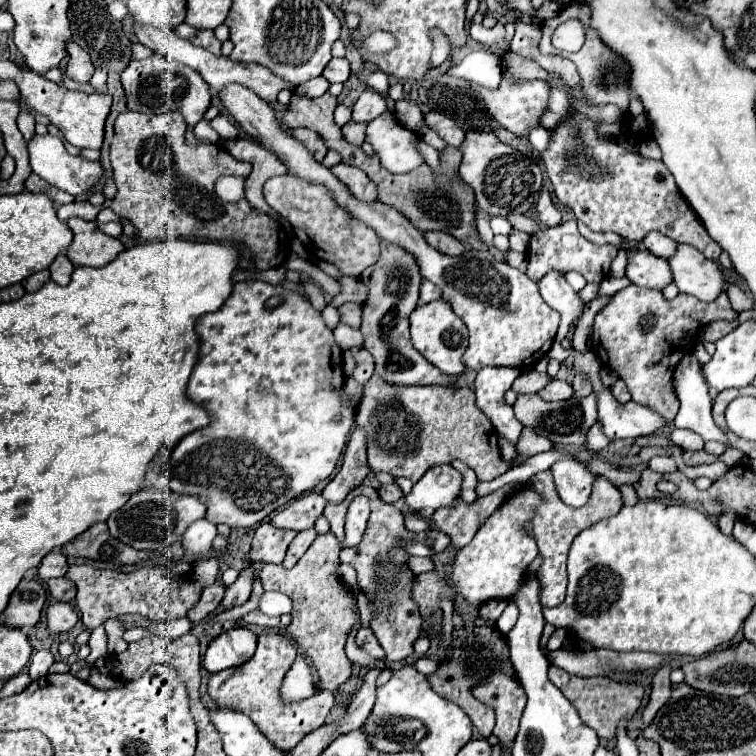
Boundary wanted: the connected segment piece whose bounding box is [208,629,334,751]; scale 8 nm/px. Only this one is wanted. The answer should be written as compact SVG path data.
M268 629L258 637L258 649L246 665L214 673L208 681L208 693L218 705L234 705L234 709L242 709L242 713L246 713L258 725L258 729L262 729L262 733L270 743L286 751L294 749L296 743L308 733L322 727L326 715L334 705L332 693L314 693L312 697L294 703L282 701L280 697L282 677L294 663L296 655L298 649L280 629Z

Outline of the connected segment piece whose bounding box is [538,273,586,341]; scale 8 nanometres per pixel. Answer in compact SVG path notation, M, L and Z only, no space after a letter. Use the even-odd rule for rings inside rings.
M548 273L540 283L538 283L540 295L542 299L556 309L562 317L560 317L560 329L556 335L556 341L562 341L570 327L582 317L584 313L584 301L580 299L580 295L566 283L566 279L560 273Z

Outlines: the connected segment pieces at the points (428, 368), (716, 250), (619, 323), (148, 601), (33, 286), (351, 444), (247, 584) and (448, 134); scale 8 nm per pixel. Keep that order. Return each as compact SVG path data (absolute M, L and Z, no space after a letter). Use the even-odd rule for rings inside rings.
M380 241L380 259L364 271L368 299L362 305L362 327L360 333L364 335L364 349L370 351L376 363L376 373L394 385L444 385L456 387L450 375L438 371L432 363L428 363L412 345L410 341L410 323L408 317L414 311L420 295L422 275L416 265L412 253L404 251L400 245ZM376 295L388 295L378 297ZM452 383L452 385L450 385Z
M568 99L568 103L570 103L570 113L564 115L564 119L550 131L550 143L540 153L558 201L568 205L574 211L576 219L582 221L592 231L614 231L628 241L642 241L648 231L656 229L666 237L674 239L676 243L692 245L698 251L702 251L708 259L716 261L718 255L722 253L720 245L710 239L704 225L698 221L696 213L690 209L686 199L678 193L674 177L670 175L666 165L662 161L646 159L640 153L630 153L622 145L614 143L608 135L598 133L600 121L582 115L574 107L572 99Z
M630 285L618 291L612 301L596 315L590 349L604 359L606 367L612 369L632 393L632 399L654 407L668 423L678 413L678 397L674 393L672 375L684 355L692 353L694 337L698 331L712 321L734 321L738 313L732 309L726 291L718 299L704 303L692 295L678 293L674 299L664 299L658 289L642 289Z
M72 565L66 573L66 579L70 579L78 587L76 605L82 613L82 623L88 629L94 629L106 619L126 613L148 615L152 623L186 617L186 613L196 605L200 597L200 587L190 579L190 575L178 579L168 579L166 575L168 571L164 567L142 567L130 573L118 573L94 569L90 565Z
M44 269L44 271L38 271L38 273L30 275L22 285L24 285L24 289L30 293L30 291L38 291L48 279L50 279L50 273L48 273L48 269Z
M354 427L350 441L346 445L344 451L344 459L342 459L342 469L338 471L338 475L324 487L322 495L328 503L342 503L346 499L346 495L356 489L358 485L362 485L364 477L368 475L368 463L366 463L366 443L364 443L364 433L362 429Z
M250 567L242 569L240 577L236 579L236 583L232 583L226 589L226 593L224 593L222 601L220 601L220 607L224 611L228 611L232 607L240 607L240 605L244 605L250 599L250 593L252 593L252 575L254 575L254 569L250 569Z
M428 113L426 115L426 123L430 125L430 129L434 129L448 145L452 145L452 147L460 147L462 145L462 141L464 141L464 131L452 121L452 119L448 119L446 115L442 115L442 113Z

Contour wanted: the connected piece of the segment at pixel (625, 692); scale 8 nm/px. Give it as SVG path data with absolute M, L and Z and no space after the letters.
M554 665L550 667L548 675L550 675L550 681L562 691L562 695L580 713L582 723L590 725L596 731L596 735L604 741L610 741L612 737L615 737L618 721L630 713L636 713L642 703L644 689L638 683L616 683L608 677L576 677Z

